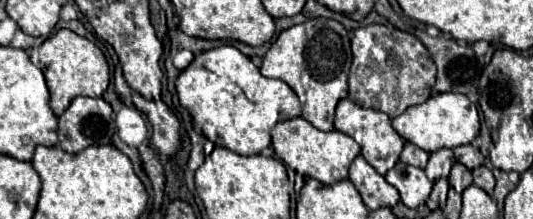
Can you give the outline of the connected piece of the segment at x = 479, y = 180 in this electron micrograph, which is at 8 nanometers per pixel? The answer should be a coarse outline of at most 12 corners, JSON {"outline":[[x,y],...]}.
{"outline":[[484,165],[472,171],[474,185],[492,193],[494,175]]}

